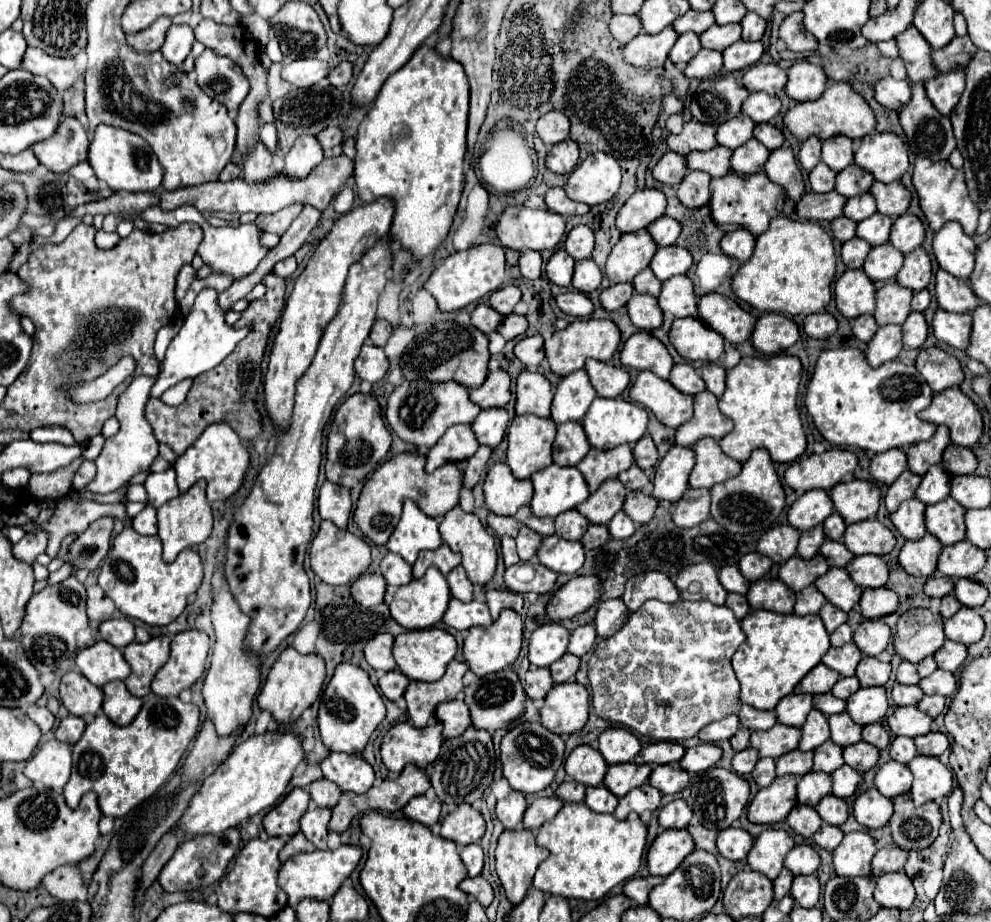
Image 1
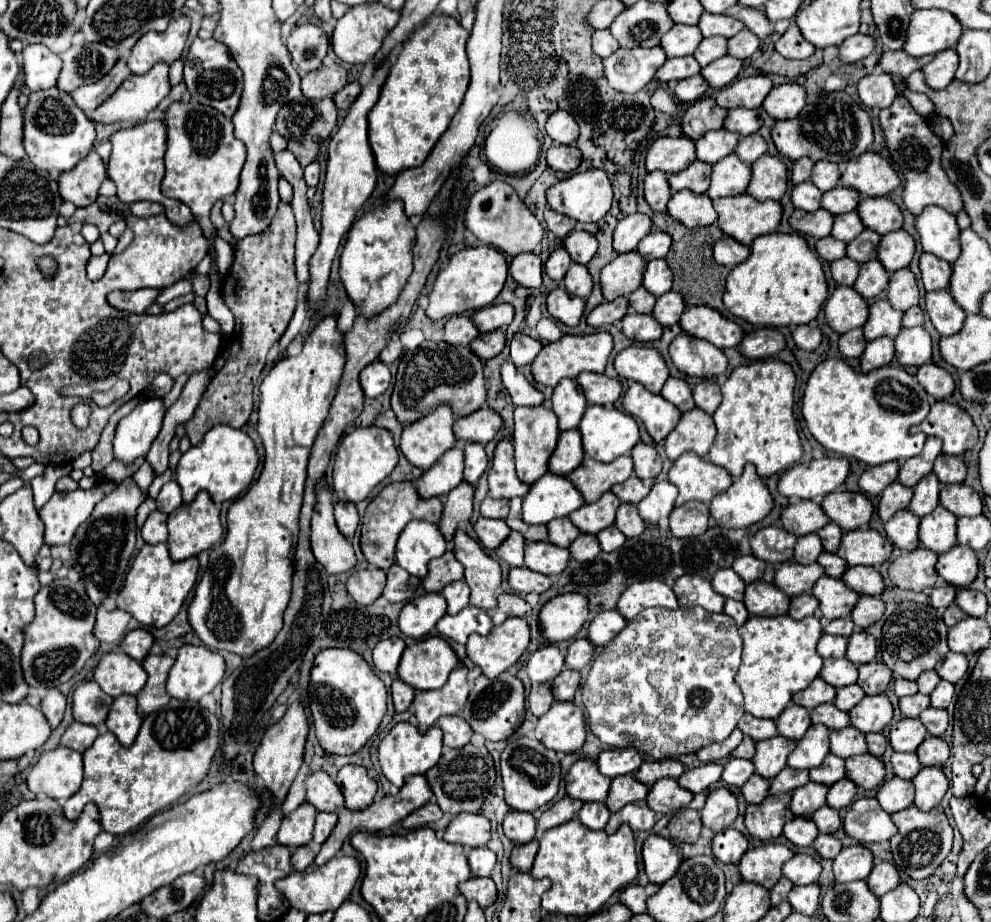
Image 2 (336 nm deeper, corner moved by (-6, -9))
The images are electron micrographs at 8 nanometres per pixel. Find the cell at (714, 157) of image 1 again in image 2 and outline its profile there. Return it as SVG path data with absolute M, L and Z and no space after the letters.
M693 161L687 169L669 175L669 185L673 191L691 189L695 193L705 193L711 181L711 167L705 161Z

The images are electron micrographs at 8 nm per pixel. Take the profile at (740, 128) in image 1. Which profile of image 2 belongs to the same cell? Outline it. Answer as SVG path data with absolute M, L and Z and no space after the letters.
M717 129L711 133L705 133L701 139L695 141L697 145L697 157L705 163L717 163L723 157L731 155L735 151L735 145L739 143L739 133L731 133L729 129Z

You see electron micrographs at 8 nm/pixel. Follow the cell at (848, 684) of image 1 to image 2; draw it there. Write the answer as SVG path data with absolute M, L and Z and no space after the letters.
M855 683L855 685L847 685L847 687L841 687L837 689L837 697L835 697L835 705L841 709L841 711L849 711L853 705L857 705L861 699L865 697L863 689Z

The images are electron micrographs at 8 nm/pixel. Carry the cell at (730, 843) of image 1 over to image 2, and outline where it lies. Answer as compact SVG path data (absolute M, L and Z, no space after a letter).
M729 827L729 829L723 829L723 831L715 833L715 837L711 841L711 847L713 847L713 855L715 855L717 861L737 863L743 857L743 853L747 853L749 843L743 837L743 833Z

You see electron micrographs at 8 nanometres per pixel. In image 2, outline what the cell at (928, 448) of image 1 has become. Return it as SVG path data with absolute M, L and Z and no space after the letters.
M927 437L923 451L917 457L909 457L907 461L901 463L901 471L899 471L897 481L901 485L913 489L921 477L925 477L927 473L933 471L933 461L939 453L941 453L941 441L935 437Z

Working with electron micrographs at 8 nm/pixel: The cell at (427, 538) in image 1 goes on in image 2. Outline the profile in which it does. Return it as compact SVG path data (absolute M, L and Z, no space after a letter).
M411 521L399 535L397 539L397 565L401 565L403 569L407 569L411 575L415 577L423 577L427 575L427 561L433 557L441 557L447 551L447 541L445 537L439 533L439 527L429 523L429 521Z

